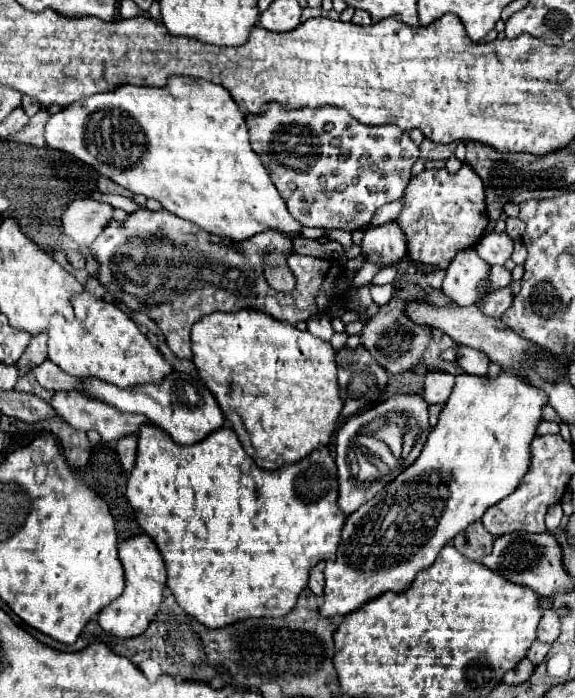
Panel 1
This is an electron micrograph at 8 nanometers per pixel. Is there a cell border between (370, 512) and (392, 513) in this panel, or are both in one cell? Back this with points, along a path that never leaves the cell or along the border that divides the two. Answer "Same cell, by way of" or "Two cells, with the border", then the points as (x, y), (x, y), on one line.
Same cell, by way of (376, 529), (383, 529)

